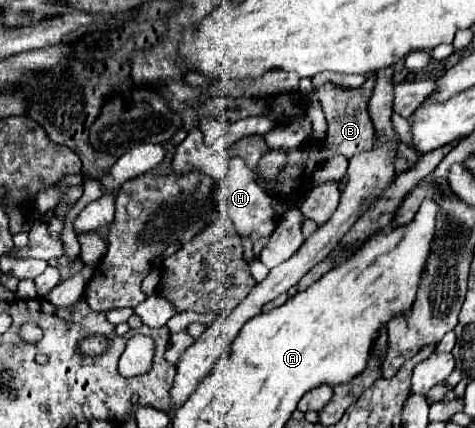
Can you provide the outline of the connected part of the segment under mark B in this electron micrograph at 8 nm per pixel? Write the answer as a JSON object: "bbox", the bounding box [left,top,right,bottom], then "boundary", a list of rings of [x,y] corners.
{"bbox":[317,77,375,159],"boundary":[[[369,77],[367,83],[359,89],[343,91],[343,89],[337,89],[333,83],[323,83],[317,89],[317,99],[319,99],[319,103],[325,111],[327,123],[329,123],[329,131],[327,131],[329,147],[332,147],[336,154],[343,155],[345,159],[351,159],[357,153],[373,149],[375,131],[373,131],[373,123],[367,113],[367,103],[373,93],[373,85],[375,85],[375,77]]]}

